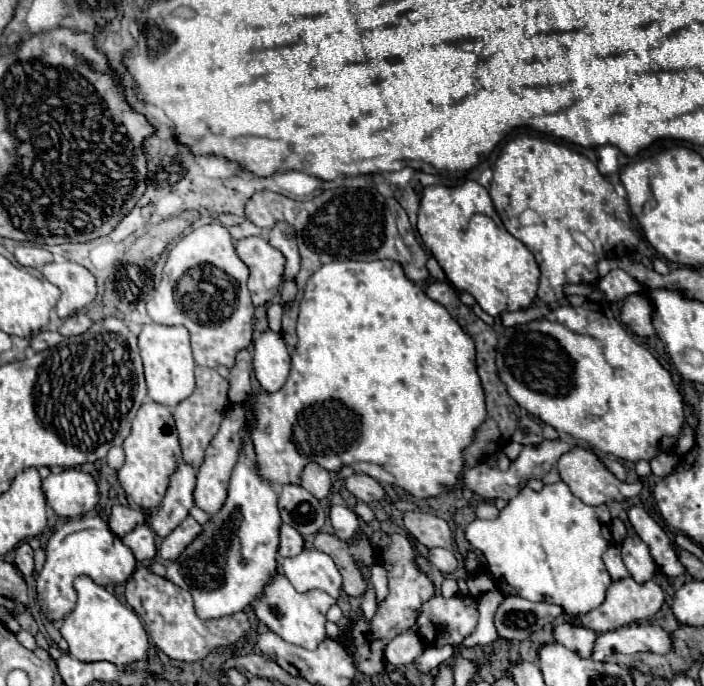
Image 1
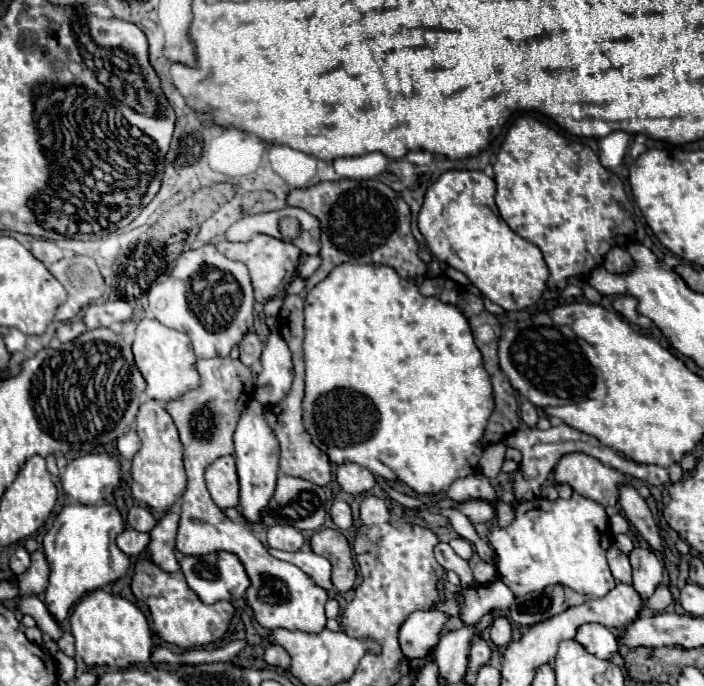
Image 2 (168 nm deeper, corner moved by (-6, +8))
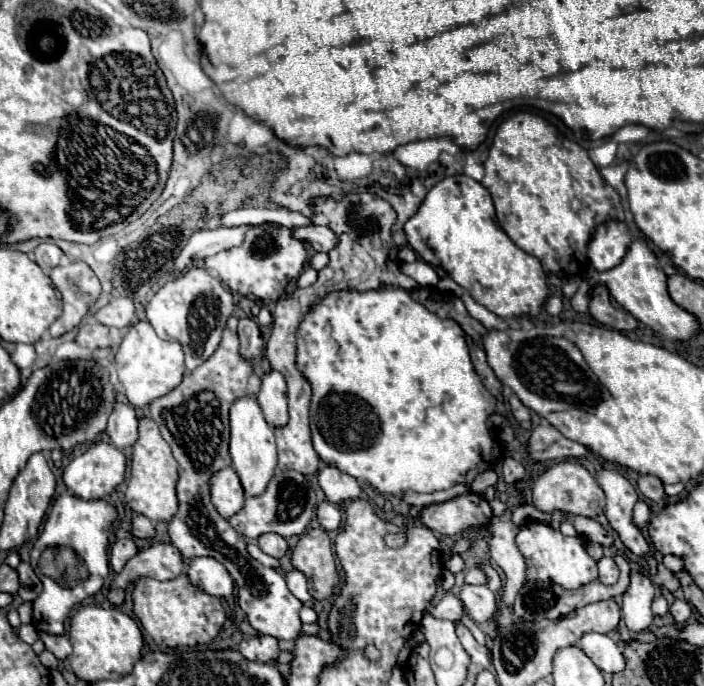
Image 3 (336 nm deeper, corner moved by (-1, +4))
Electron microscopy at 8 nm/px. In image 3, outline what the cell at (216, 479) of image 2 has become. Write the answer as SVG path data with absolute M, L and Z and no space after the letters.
M227 467L211 477L211 501L225 519L231 519L243 509L243 487L233 467Z

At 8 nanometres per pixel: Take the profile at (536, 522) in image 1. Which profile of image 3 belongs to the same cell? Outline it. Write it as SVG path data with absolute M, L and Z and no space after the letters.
M527 521L519 527L517 547L527 561L527 577L541 581L555 581L565 589L577 589L593 579L597 579L597 563L585 551L583 537L565 537L561 531L555 531L549 525Z

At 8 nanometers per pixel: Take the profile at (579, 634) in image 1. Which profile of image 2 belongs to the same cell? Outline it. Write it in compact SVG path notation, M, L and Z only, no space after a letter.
M600 623L580 625L574 641L600 659L612 659L616 655L616 635Z

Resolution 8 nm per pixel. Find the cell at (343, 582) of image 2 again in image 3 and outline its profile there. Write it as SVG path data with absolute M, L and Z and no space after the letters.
M311 529L299 537L291 553L291 563L297 571L309 577L311 597L315 599L333 597L335 585L339 579L335 571L331 541L323 529Z

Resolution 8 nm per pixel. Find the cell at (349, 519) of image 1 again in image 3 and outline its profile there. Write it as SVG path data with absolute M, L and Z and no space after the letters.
M327 501L317 505L317 521L325 531L335 531L341 525L341 511L337 505L331 505Z

